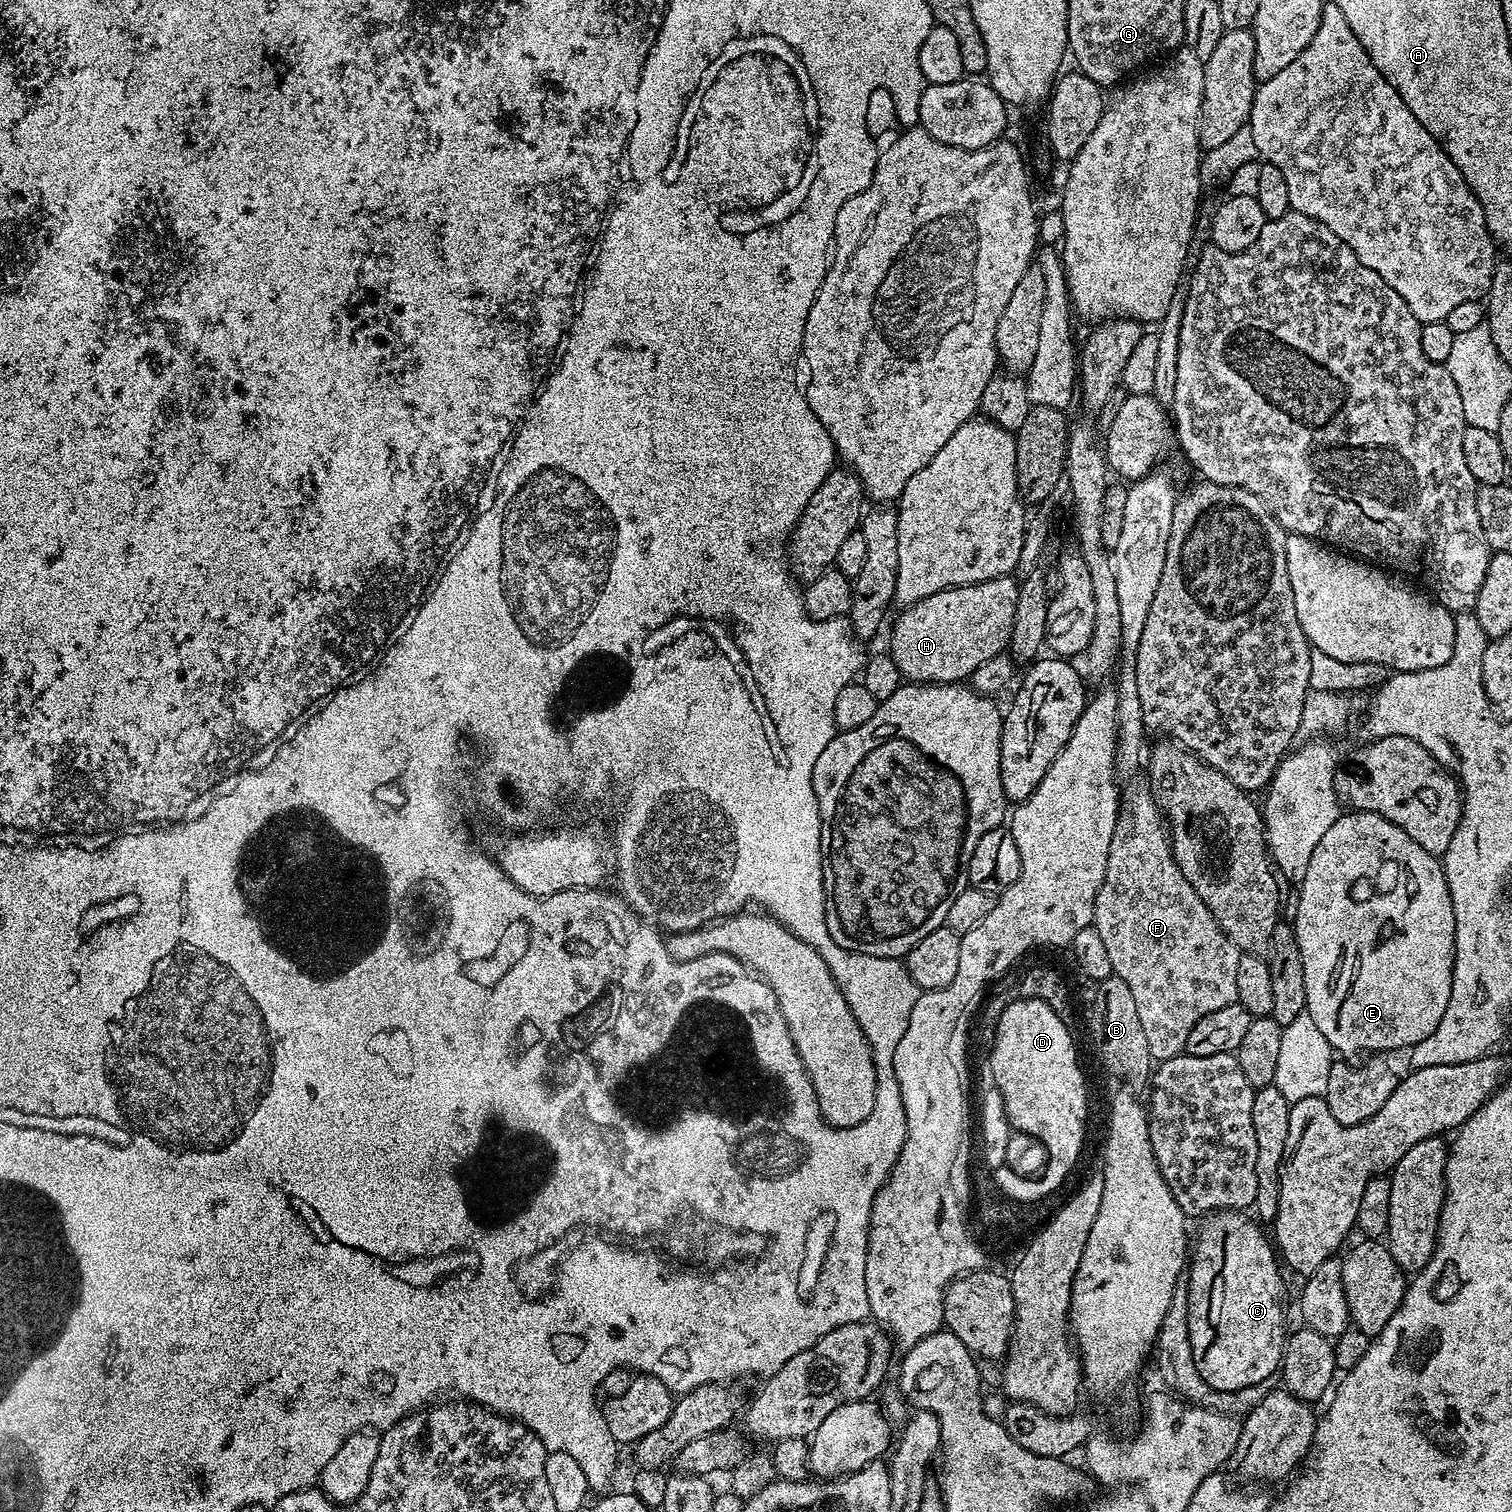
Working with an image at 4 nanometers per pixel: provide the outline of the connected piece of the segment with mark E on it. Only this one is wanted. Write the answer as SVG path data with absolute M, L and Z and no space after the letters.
M1345 811L1326 830L1326 834L1314 846L1314 854L1310 854L1310 867L1306 869L1306 878L1298 886L1300 901L1296 904L1296 920L1294 927L1298 938L1298 950L1302 954L1302 974L1306 978L1307 1012L1310 1018L1322 1030L1326 1042L1330 1042L1333 1053L1344 1058L1356 1058L1359 1052L1364 1054L1384 1054L1395 1048L1411 1049L1413 1044L1422 1042L1430 1034L1434 1034L1434 1026L1442 1022L1442 1014L1446 1014L1446 1002L1450 1002L1452 989L1452 963L1456 957L1456 923L1454 922L1454 906L1450 898L1448 883L1444 877L1444 865L1437 857L1432 856L1406 830L1398 830L1394 822L1369 812Z

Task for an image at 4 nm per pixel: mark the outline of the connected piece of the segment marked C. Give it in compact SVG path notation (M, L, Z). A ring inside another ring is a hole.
M1240 1210L1211 1213L1201 1223L1205 1224L1201 1226L1200 1233L1197 1236L1195 1233L1194 1243L1190 1248L1190 1267L1186 1272L1189 1276L1190 1347L1193 1351L1194 1365L1197 1366L1198 1373L1215 1390L1240 1390L1242 1387L1254 1386L1256 1383L1262 1382L1263 1379L1277 1372L1280 1367L1280 1359L1284 1356L1284 1341L1286 1339L1286 1331L1284 1332L1284 1280L1280 1277L1281 1265L1278 1263L1278 1252L1274 1247L1273 1241L1270 1239L1269 1233L1267 1236L1259 1228L1261 1225L1251 1215L1249 1216Z

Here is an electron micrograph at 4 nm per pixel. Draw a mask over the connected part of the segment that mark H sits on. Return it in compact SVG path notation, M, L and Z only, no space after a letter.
M1015 575L947 588L907 605L892 624L890 654L905 681L917 684L959 684L1012 643L1014 606L1020 585Z

